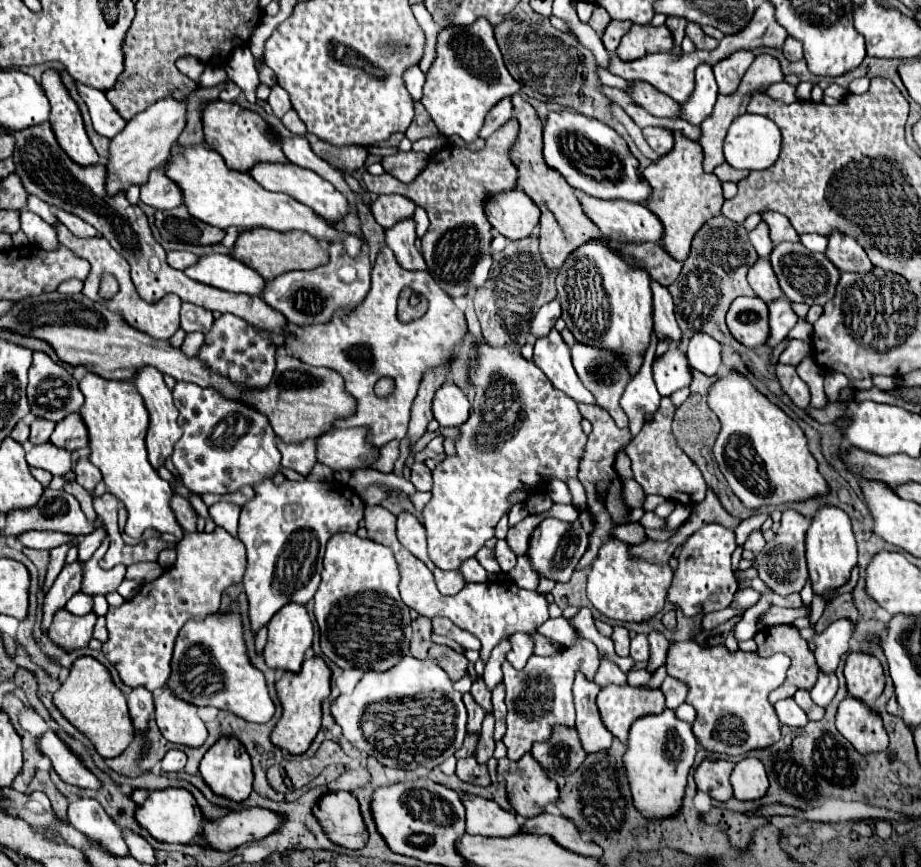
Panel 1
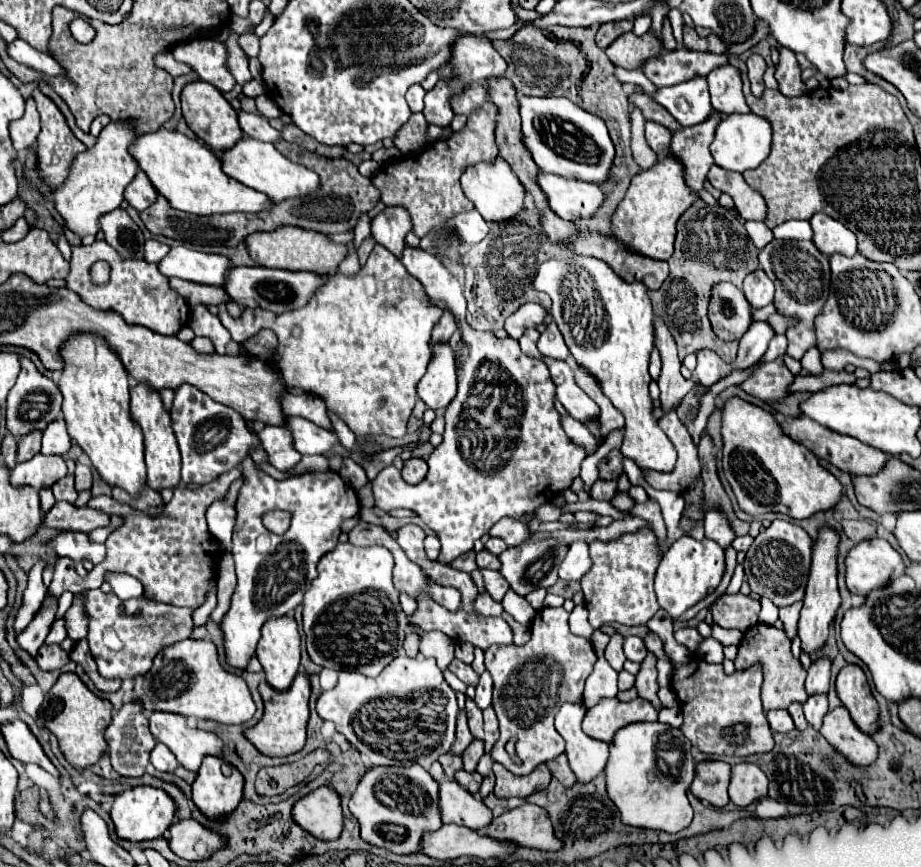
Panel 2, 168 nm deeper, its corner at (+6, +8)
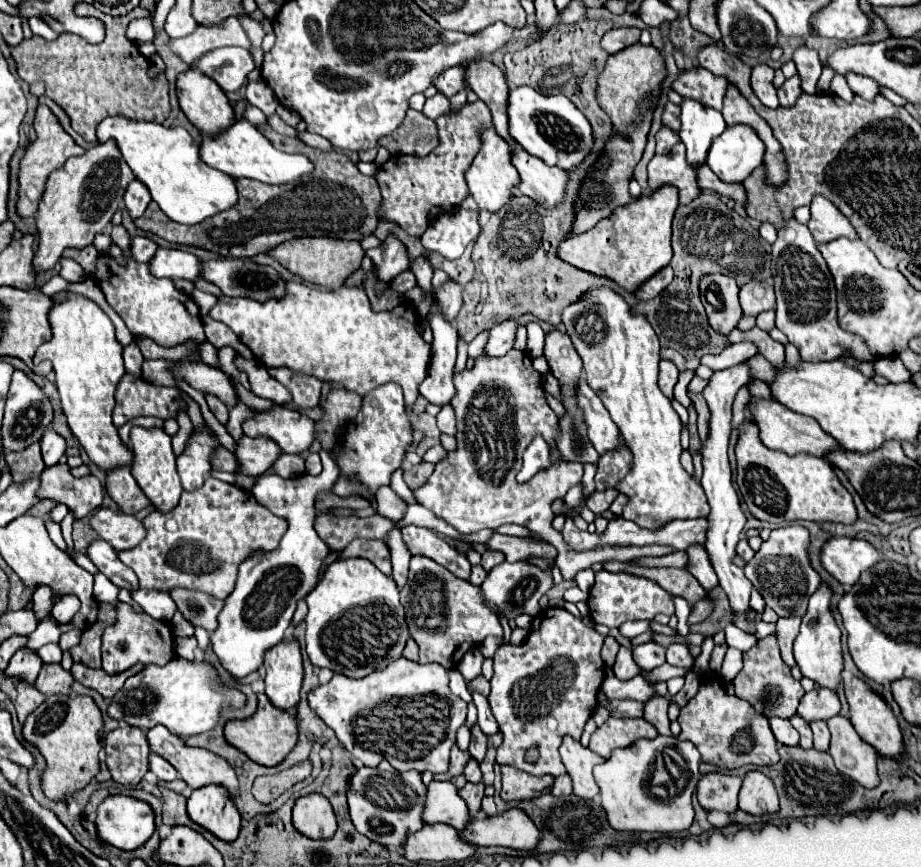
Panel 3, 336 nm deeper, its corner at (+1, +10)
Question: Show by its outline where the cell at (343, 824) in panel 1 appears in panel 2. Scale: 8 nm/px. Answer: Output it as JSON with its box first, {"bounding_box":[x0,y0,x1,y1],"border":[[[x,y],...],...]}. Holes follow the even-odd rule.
{"bounding_box":[294,786,344,840],"border":[[[322,786],[300,798],[294,804],[294,820],[318,840],[338,840],[344,820],[338,792]]]}

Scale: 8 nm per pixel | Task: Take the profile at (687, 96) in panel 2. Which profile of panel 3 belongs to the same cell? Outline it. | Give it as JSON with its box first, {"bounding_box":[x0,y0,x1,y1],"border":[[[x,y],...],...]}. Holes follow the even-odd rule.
{"bounding_box":[679,98,727,168],"border":[[[687,98],[681,104],[681,122],[683,126],[679,130],[679,138],[687,148],[687,162],[693,168],[699,168],[707,160],[713,138],[723,134],[727,124],[721,112],[713,108],[703,108],[703,104]]]}

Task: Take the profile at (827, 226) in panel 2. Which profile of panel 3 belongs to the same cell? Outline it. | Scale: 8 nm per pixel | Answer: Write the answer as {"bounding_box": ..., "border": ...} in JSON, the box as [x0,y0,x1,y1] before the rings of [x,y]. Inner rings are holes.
{"bounding_box":[807,194,857,244],"border":[[[817,194],[813,196],[813,202],[811,202],[811,220],[807,222],[807,226],[817,244],[825,244],[841,236],[851,240],[857,238],[851,222],[843,216],[843,212],[833,202]]]}

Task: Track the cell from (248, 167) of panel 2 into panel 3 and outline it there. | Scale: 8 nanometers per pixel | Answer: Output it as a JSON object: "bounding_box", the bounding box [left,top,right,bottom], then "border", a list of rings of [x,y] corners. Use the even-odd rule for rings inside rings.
{"bounding_box":[199,118,313,184],"border":[[[245,118],[237,120],[227,128],[227,132],[219,132],[215,138],[203,134],[199,156],[205,164],[209,164],[215,170],[221,170],[229,174],[231,178],[253,178],[265,184],[285,184],[291,180],[297,180],[303,174],[309,174],[313,170],[313,162],[303,154],[289,154],[277,150],[251,122]]]}

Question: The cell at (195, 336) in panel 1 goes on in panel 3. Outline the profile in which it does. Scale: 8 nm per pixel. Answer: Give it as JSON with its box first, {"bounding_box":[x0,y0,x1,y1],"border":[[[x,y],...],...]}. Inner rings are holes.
{"bounding_box":[217,348,239,378],"border":[[[221,348],[217,350],[217,356],[221,360],[221,366],[223,366],[223,372],[227,372],[231,378],[237,378],[239,376],[239,368],[235,366],[235,358],[237,358],[237,352],[233,348]]]}

